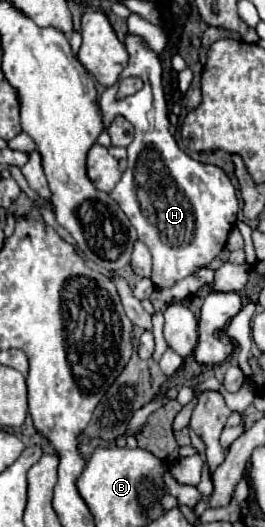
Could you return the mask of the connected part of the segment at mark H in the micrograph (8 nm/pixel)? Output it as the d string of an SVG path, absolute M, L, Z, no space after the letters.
M134 36L126 38L126 50L130 60L120 80L140 76L144 80L144 88L116 102L118 84L114 84L100 96L105 128L118 115L124 116L134 126L134 140L128 146L128 170L122 174L122 180L110 196L122 206L138 230L138 238L152 252L154 286L172 288L178 280L202 266L208 266L218 256L218 252L226 246L228 232L235 225L240 206L228 176L218 166L192 160L172 138L159 55L146 50L142 40Z

